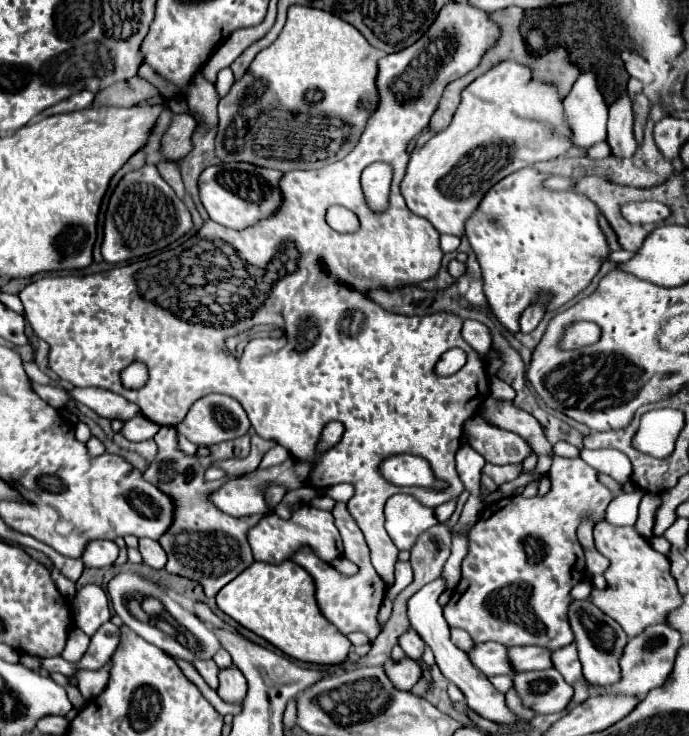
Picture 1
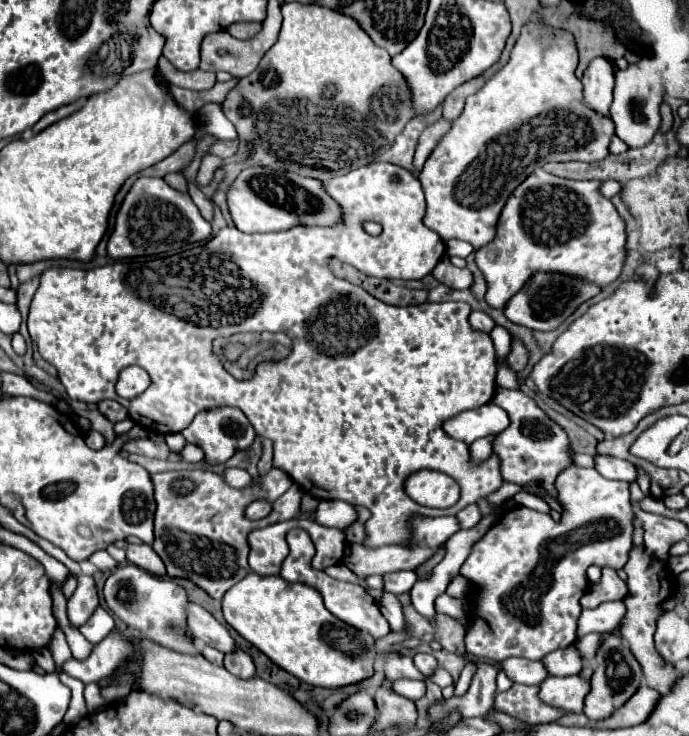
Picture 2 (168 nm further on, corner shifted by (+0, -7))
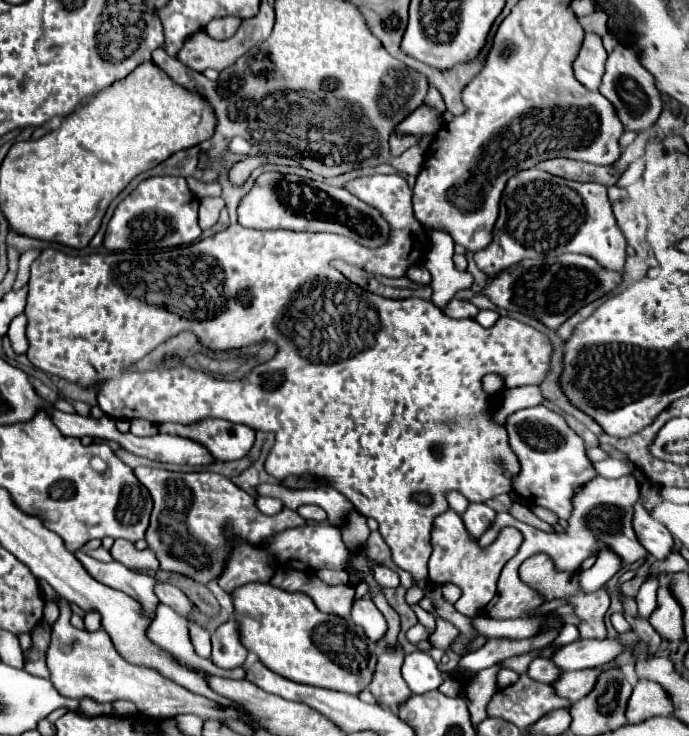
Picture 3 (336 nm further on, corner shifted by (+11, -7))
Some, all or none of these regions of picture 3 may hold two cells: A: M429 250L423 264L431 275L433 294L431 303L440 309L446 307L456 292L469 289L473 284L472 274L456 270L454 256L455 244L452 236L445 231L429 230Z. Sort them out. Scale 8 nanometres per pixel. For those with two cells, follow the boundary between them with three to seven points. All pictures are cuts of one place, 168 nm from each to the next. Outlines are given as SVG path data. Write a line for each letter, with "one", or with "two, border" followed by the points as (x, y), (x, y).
A: one

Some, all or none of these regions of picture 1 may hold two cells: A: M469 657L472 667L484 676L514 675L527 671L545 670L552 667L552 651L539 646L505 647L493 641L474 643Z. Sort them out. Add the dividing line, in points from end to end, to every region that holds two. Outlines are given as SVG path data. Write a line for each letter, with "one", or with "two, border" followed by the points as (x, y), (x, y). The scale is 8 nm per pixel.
A: two, border (508, 647), (506, 656), (514, 672)

